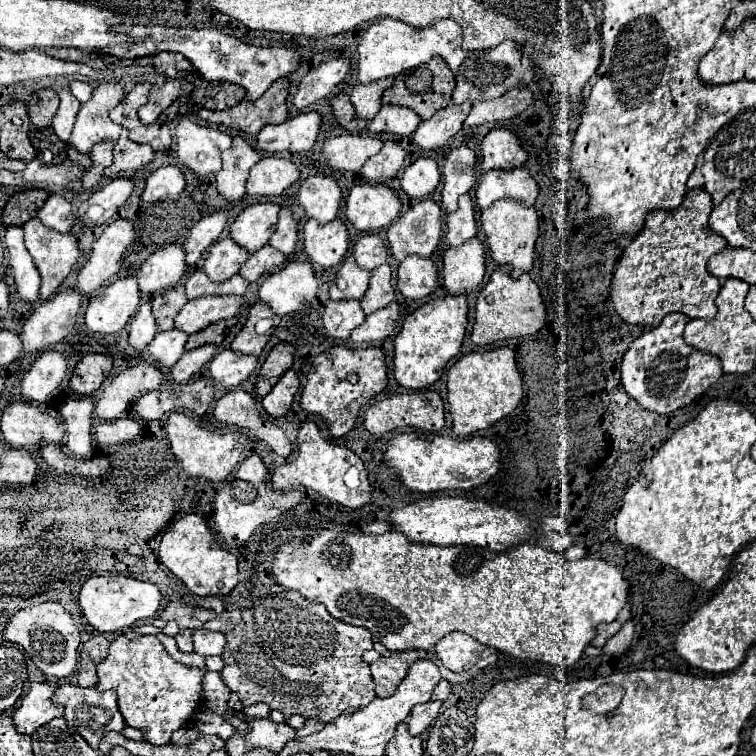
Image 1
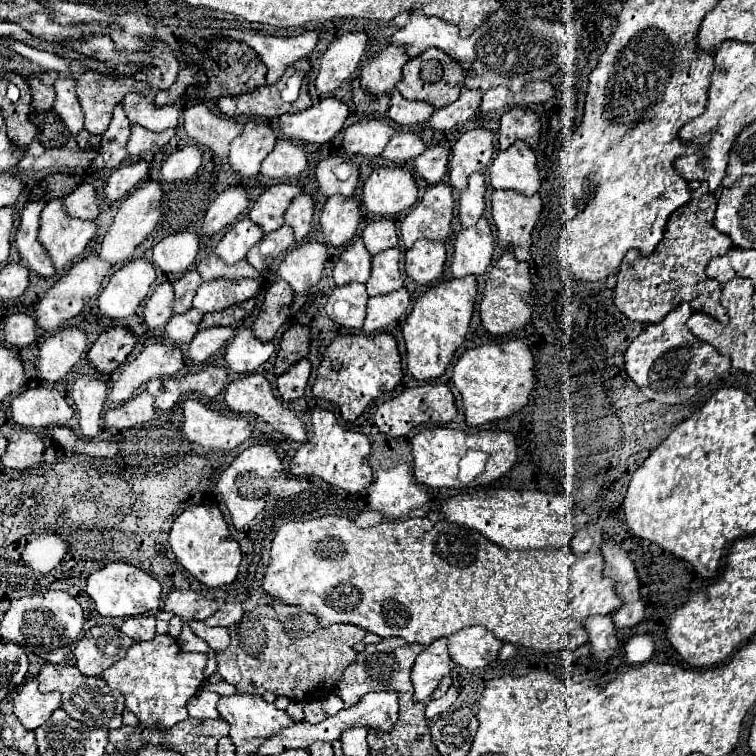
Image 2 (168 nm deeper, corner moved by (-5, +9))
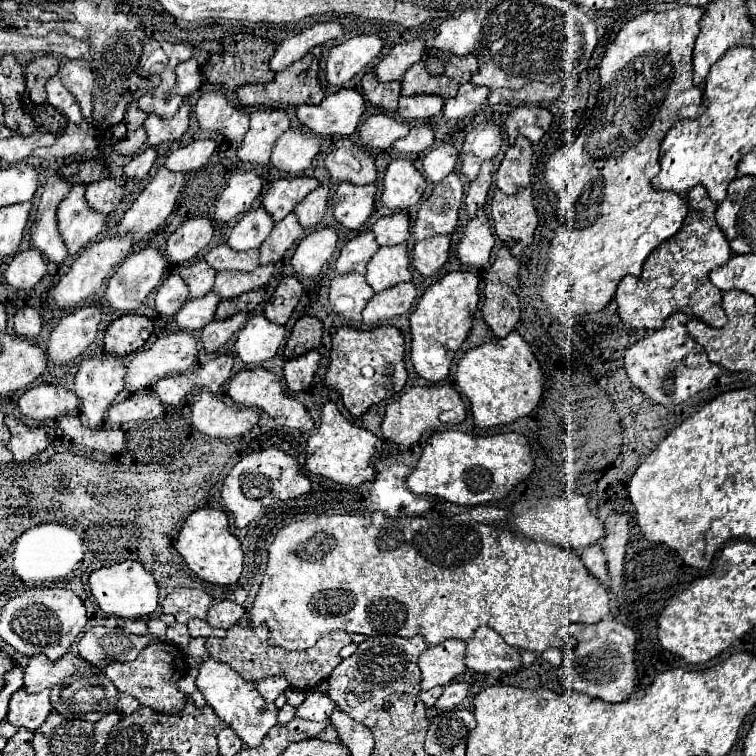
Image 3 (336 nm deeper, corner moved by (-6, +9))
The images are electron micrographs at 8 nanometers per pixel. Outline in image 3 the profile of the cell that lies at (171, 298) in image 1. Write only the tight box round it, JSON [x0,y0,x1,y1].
[179,259,215,301]

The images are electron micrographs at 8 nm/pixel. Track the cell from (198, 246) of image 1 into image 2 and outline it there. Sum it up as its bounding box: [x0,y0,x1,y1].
[202,185,250,235]

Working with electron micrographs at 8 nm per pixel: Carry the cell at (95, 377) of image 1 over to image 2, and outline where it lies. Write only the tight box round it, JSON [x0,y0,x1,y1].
[88,327,136,375]

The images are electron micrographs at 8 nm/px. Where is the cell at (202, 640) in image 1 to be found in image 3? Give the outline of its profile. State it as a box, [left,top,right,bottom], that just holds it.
[187,619,227,639]

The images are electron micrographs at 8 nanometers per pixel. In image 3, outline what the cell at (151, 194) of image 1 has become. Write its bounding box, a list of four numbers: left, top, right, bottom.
[165,139,217,173]

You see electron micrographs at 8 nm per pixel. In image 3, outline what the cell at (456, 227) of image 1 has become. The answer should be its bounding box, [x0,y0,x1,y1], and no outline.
[465,161,493,219]

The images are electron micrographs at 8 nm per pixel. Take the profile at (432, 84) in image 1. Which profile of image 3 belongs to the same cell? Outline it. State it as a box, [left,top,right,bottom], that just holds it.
[401,51,477,99]

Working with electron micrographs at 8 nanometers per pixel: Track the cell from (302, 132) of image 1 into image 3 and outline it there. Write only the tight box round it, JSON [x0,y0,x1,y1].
[295,89,365,137]

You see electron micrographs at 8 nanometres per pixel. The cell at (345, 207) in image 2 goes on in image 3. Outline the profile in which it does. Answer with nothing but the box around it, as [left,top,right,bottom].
[333,183,377,229]

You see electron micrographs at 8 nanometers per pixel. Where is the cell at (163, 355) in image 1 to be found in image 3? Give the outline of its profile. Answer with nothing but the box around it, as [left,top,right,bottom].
[175,293,219,333]

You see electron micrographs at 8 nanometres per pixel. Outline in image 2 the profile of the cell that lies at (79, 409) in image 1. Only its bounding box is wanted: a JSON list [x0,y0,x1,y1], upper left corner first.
[72,375,108,437]

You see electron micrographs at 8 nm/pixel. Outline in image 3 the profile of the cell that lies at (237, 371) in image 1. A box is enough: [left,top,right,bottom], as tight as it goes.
[235,313,285,365]

